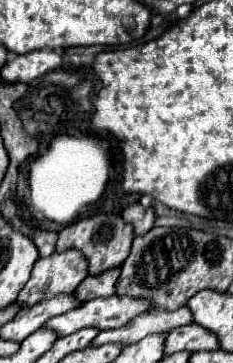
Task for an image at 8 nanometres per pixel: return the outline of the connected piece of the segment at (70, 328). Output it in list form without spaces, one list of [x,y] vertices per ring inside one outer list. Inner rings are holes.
[[[115,294],[109,298],[85,302],[65,314],[59,314],[53,320],[47,320],[45,328],[53,330],[57,338],[65,338],[89,326],[99,330],[125,326],[129,320],[133,320],[141,312],[145,312],[145,300],[135,300],[129,296],[121,298]]]

